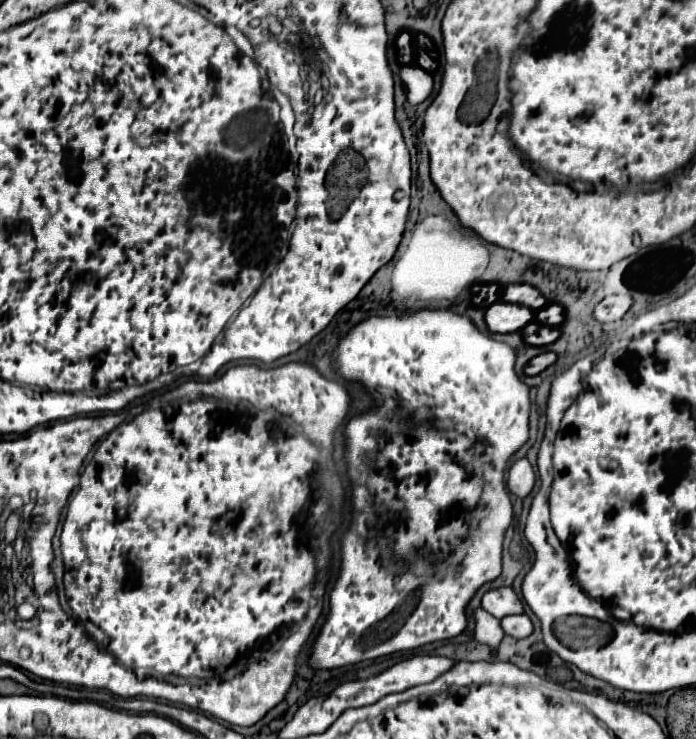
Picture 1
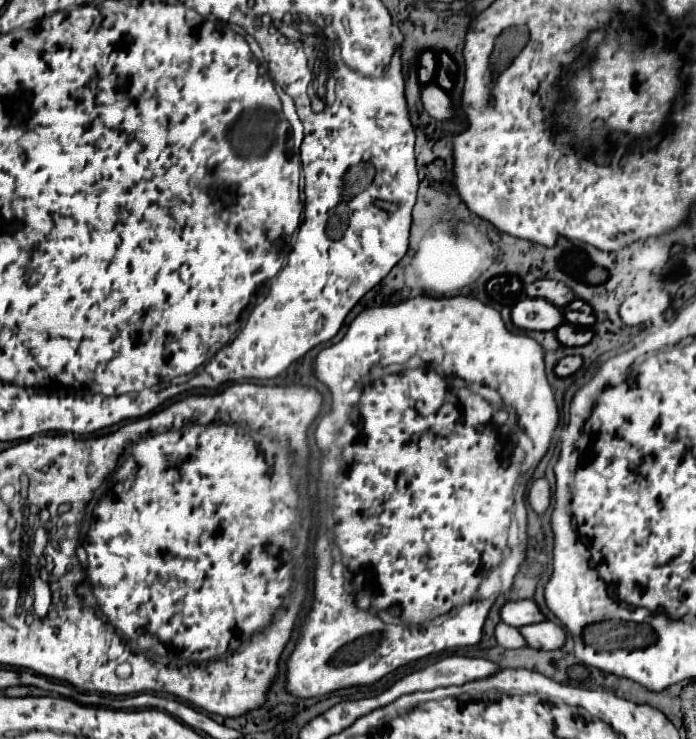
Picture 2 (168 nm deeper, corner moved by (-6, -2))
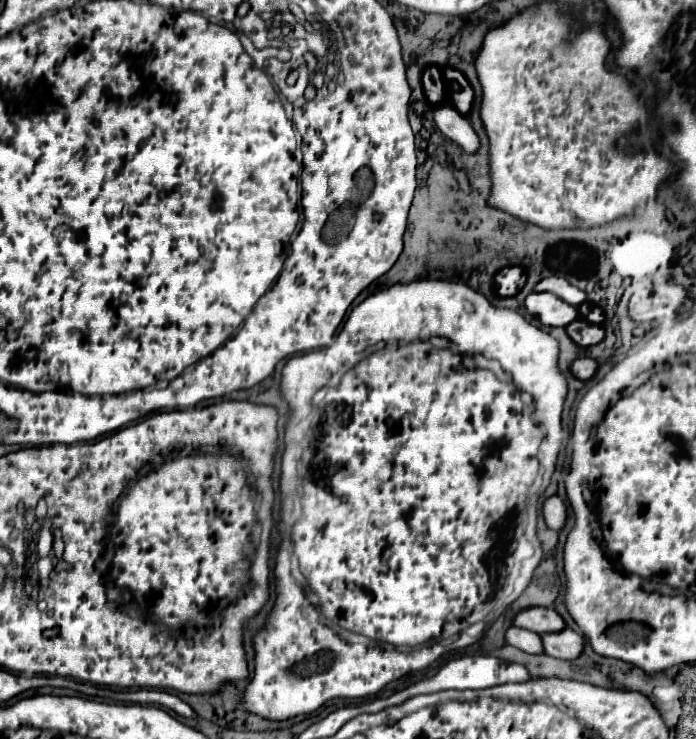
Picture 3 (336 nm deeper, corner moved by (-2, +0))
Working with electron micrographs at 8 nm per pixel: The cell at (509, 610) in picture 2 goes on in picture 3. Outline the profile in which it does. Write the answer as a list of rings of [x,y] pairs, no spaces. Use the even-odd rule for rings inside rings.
[[[528,608],[514,618],[514,626],[532,630],[536,634],[552,634],[564,630],[566,622],[554,608]]]

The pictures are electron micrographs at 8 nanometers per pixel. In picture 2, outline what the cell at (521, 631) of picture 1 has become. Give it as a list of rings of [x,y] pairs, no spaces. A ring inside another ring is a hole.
[[[542,620],[540,624],[528,624],[528,626],[522,626],[518,628],[520,634],[524,636],[526,644],[532,646],[532,648],[538,648],[538,650],[554,650],[554,648],[560,648],[564,644],[564,630],[550,622],[550,620]]]

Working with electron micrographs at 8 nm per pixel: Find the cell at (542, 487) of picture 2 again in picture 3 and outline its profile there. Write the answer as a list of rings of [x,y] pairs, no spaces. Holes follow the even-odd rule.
[[[552,496],[544,502],[544,518],[546,518],[546,524],[548,528],[560,532],[564,526],[566,526],[566,520],[568,520],[568,508],[566,508],[566,502],[558,496]]]

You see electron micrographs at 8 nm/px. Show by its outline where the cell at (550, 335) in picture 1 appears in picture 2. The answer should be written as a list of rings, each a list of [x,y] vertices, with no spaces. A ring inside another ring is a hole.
[[[560,324],[556,328],[556,338],[564,346],[582,346],[592,338],[592,328],[580,328],[576,324]]]

